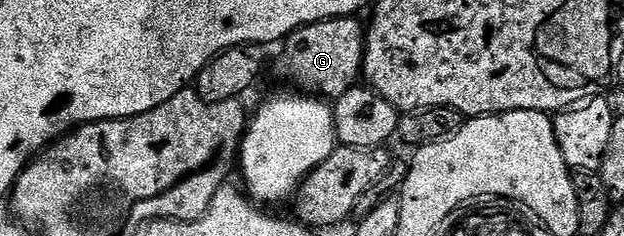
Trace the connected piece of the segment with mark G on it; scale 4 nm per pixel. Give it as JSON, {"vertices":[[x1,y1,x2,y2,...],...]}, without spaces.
{"vertices":[[346,16,344,18,328,18,322,22,312,22,309,26,300,26,295,33,290,34,284,43,285,51,281,54,277,66,281,74,289,82,294,82,301,92,319,92,325,100,342,98,352,86,358,85,363,71,361,65,365,59,366,27,360,22,360,17]]}

